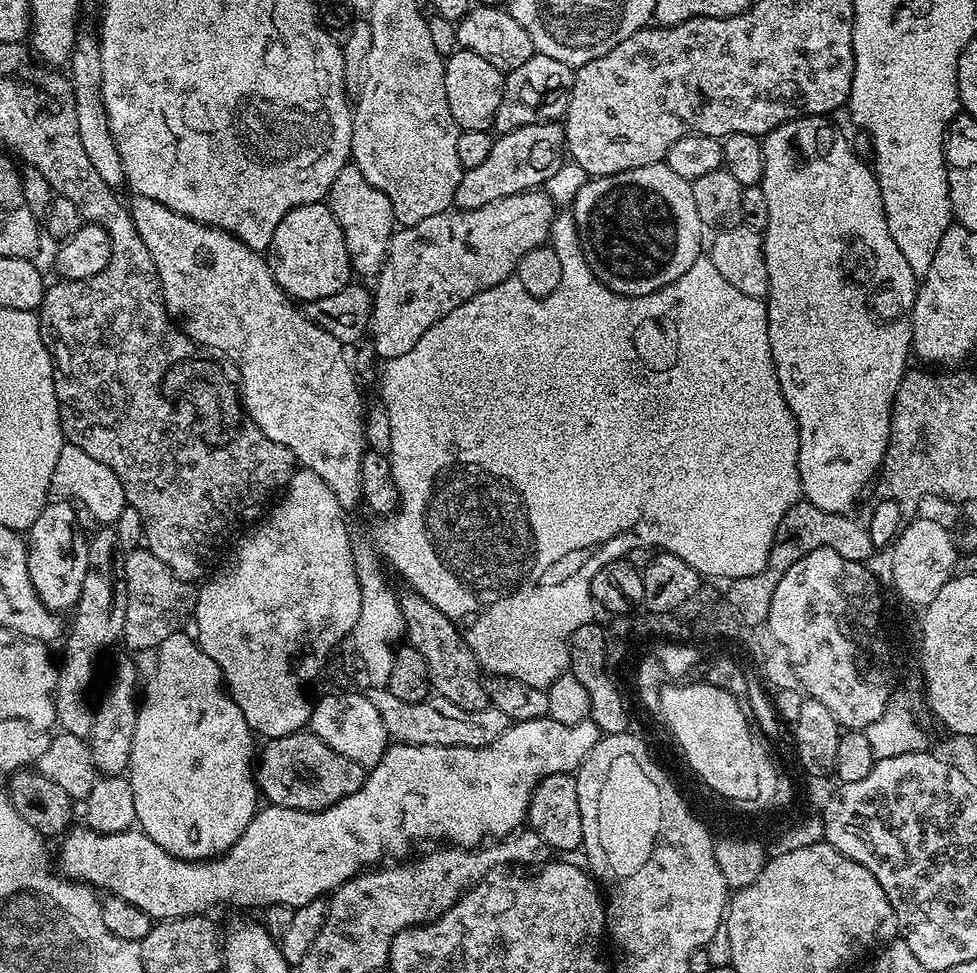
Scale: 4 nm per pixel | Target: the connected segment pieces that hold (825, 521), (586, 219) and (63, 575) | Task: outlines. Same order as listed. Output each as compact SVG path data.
M797 502L786 510L782 522L778 522L776 537L768 555L764 569L758 574L738 578L727 585L726 595L739 617L746 626L758 627L767 625L770 614L770 602L774 602L774 590L778 590L778 582L782 582L782 574L798 562L798 558L806 558L810 550L829 548L845 556L847 560L867 561L874 549L872 533L855 520L855 515L838 512L824 512L818 506L807 502Z
M666 162L651 164L650 166L638 166L637 168L631 168L625 172L610 174L609 176L593 176L585 179L585 181L585 184L577 190L576 197L572 200L572 216L576 219L576 232L580 235L579 251L586 258L590 270L594 270L596 277L607 288L623 296L649 296L674 282L678 282L678 278L682 278L682 274L686 274L686 270L697 267L699 260L696 259L702 256L702 249L706 244L706 236L704 240L706 229L698 218L698 209L694 207L694 194L692 193L691 183L678 178L678 174L674 174L674 170L670 170L670 166Z
M56 498L45 504L42 514L38 514L38 518L34 518L31 528L27 529L26 547L30 582L34 586L38 598L50 612L64 614L64 611L67 613L69 610L75 609L78 598L82 594L82 582L86 579L88 542L89 537L80 526L80 512L77 505L67 499Z

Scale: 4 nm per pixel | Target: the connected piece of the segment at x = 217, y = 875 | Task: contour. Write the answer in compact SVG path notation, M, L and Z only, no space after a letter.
M543 716L530 722L509 723L506 734L502 734L502 738L498 738L498 742L490 742L490 746L482 746L481 748L414 746L413 744L392 742L389 743L388 749L384 751L379 762L374 767L367 769L362 786L358 790L354 790L354 794L342 798L334 806L323 808L321 812L303 812L293 808L283 808L277 804L261 807L246 826L246 830L242 830L242 838L238 838L238 842L234 842L234 846L230 846L230 850L226 850L220 856L212 857L211 860L177 860L175 856L172 856L166 850L162 850L162 846L158 846L158 842L154 842L145 832L139 830L95 832L87 826L73 826L59 841L59 844L61 844L58 868L69 880L83 882L96 890L105 888L103 891L107 895L121 896L126 898L126 902L134 902L134 906L138 906L138 910L146 910L146 914L156 922L173 920L179 916L204 914L209 911L207 908L212 908L215 904L233 904L236 908L257 908L257 910L268 908L271 904L290 906L292 909L301 908L306 906L306 902L327 897L335 892L338 886L342 886L348 881L350 877L357 876L359 872L379 865L389 858L407 857L411 853L408 851L412 848L412 840L436 840L432 842L443 842L448 846L459 846L472 850L493 838L511 836L525 823L528 814L528 803L532 797L532 792L536 789L537 782L550 774L558 774L559 772L575 773L576 769L580 767L580 763L590 754L590 750L594 750L594 746L600 740L601 735L598 726L590 718L578 722L574 726L562 726L562 722L554 722L548 719L547 716Z

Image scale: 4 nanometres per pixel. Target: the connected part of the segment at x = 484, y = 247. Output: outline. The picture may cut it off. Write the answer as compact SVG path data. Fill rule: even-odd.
M533 190L527 192L516 193L510 197L504 197L501 200L490 202L480 209L449 210L442 214L434 214L434 218L426 218L417 224L410 224L401 227L399 231L393 235L390 246L388 247L388 257L384 259L384 265L380 268L379 276L375 277L374 299L372 301L372 323L370 325L370 343L373 350L376 351L377 357L381 361L387 362L398 358L402 354L406 354L406 350L410 350L410 346L414 346L414 342L418 342L418 338L422 338L422 334L426 334L426 330L430 326L436 325L442 317L450 314L450 310L454 310L458 306L462 306L462 302L466 302L470 298L477 296L482 290L490 290L490 286L498 286L502 281L509 279L515 273L518 262L526 254L530 254L530 250L541 247L545 243L544 240L548 236L548 231L552 228L552 200L544 193L544 190Z

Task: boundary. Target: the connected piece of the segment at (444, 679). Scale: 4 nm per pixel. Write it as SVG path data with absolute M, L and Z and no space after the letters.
M404 590L404 593L399 593L398 599L404 619L403 635L406 637L406 644L422 654L429 670L431 691L446 698L446 702L454 702L454 706L462 706L462 710L482 710L489 707L480 661L464 640L463 632L454 622L450 622L450 618L446 618L446 614L442 614L442 610L438 610L438 606L426 602L422 594Z

